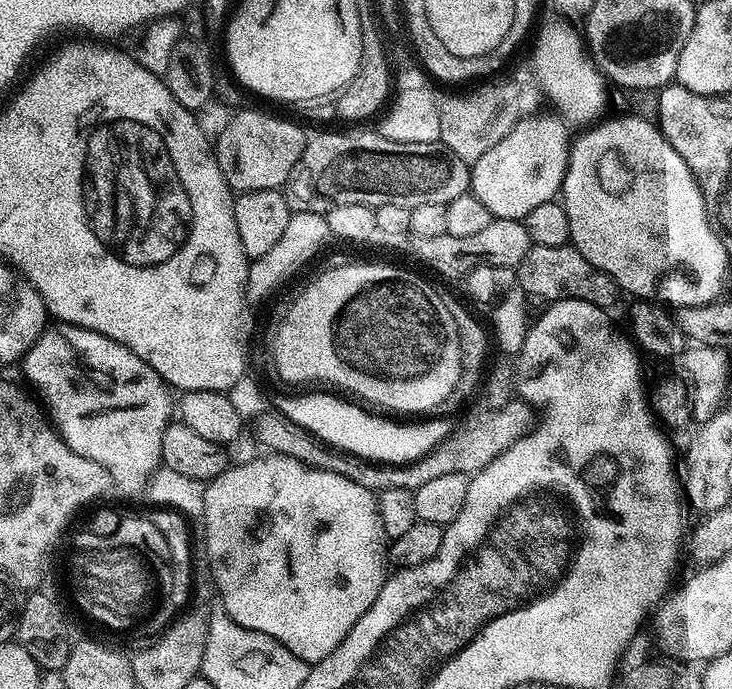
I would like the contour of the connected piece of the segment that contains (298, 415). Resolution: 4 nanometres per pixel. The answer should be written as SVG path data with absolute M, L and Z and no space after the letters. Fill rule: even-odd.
M328 390L316 391L320 392L308 392L305 396L282 397L278 404L278 411L286 418L290 418L290 422L298 422L298 426L302 426L319 440L323 440L325 444L367 460L382 464L409 464L411 460L430 454L434 446L441 444L454 431L454 424L451 424L448 421L451 419L444 414L416 418L413 419L416 420L413 424L399 424L396 421L399 419L377 414L343 395L333 394ZM375 414L380 416L375 416ZM387 418L392 420L387 420Z

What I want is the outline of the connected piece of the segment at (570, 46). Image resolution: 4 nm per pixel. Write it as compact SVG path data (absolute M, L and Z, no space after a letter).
M572 24L546 25L536 40L532 64L536 67L536 80L541 90L548 95L549 102L560 111L566 123L588 126L601 119L600 111L608 100L609 85L604 73L592 60L585 37L578 28Z

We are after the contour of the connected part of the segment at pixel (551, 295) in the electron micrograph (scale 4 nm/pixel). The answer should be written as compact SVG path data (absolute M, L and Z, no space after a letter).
M571 243L562 246L538 246L526 250L526 258L516 267L516 283L529 297L537 296L543 302L581 300L605 310L612 310L618 297L616 284L598 266L586 262Z

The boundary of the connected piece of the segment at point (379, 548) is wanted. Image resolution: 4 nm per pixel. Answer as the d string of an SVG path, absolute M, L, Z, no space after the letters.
M268 452L262 458L245 459L244 464L233 463L218 478L204 484L204 540L202 547L208 551L208 564L212 568L212 578L218 589L219 603L224 605L226 614L238 622L238 626L246 626L250 630L258 630L262 634L270 634L278 642L285 644L290 654L298 654L308 665L314 665L326 654L330 654L350 634L354 622L374 606L374 598L382 590L384 581L390 572L388 545L390 543L382 530L382 518L376 505L377 493L366 490L366 486L358 486L358 482L350 482L350 478L342 478L342 474L334 474L330 470L318 470L298 462L298 458L286 458L281 452Z

